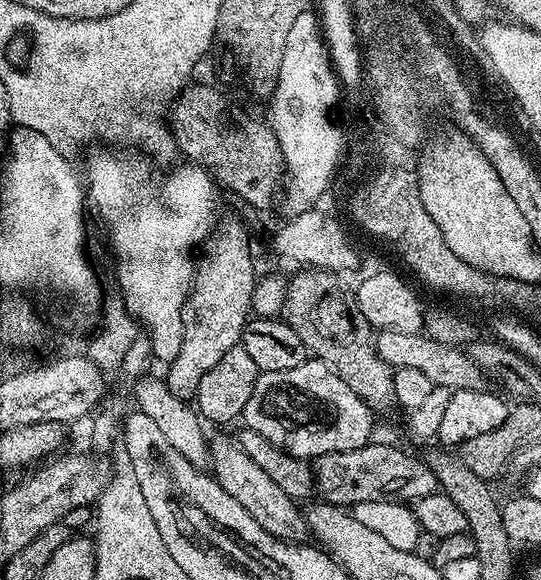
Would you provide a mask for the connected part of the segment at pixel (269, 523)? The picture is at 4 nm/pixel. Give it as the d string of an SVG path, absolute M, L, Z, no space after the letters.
M219 436L215 440L214 437L210 446L210 471L225 494L237 498L237 502L241 502L241 506L245 506L245 510L249 510L249 514L257 518L257 526L269 530L269 534L273 534L276 540L303 542L308 539L307 517L300 505L291 500L289 494L285 494L285 490L281 490L281 486L277 486L277 482L273 482L273 478L269 478L269 474L265 474L265 470L261 470L261 466L257 466L253 458L249 458L249 454L245 454L245 450L241 450L238 439L231 437L230 440L227 436Z

